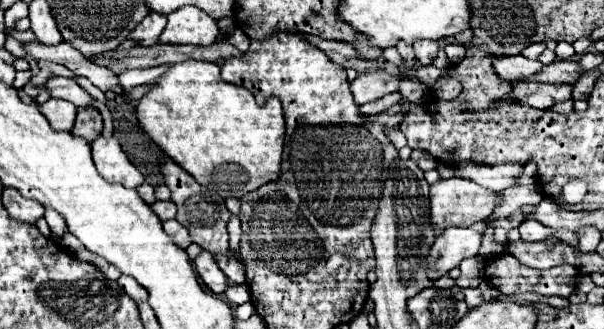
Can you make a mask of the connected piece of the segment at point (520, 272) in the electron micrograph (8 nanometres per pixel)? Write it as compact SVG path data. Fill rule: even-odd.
M502 253L500 257L496 257L494 261L488 261L484 267L484 277L490 279L490 283L502 293L502 295L516 295L516 293L540 293L540 295L558 295L558 297L570 297L570 293L576 289L576 281L578 281L578 269L572 265L558 265L546 271L540 269L532 269L522 265L514 255Z

